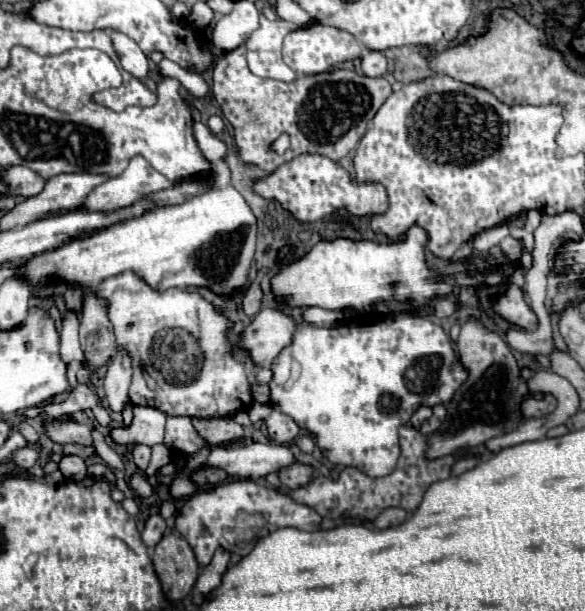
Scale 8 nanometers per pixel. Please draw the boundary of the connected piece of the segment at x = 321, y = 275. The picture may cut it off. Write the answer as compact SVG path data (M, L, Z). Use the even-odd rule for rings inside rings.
M413 226L403 242L377 244L353 242L337 238L335 242L319 242L307 256L295 264L281 266L271 280L277 300L287 300L289 306L321 306L325 310L361 310L377 300L413 300L423 304L433 296L447 296L453 286L433 280L431 270L425 266L425 230Z

